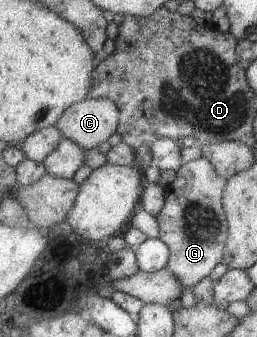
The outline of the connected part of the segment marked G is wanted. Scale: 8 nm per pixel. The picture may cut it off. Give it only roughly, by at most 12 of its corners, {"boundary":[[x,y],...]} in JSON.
{"boundary":[[200,157],[166,187],[167,271],[193,289],[222,263],[228,180]]}

